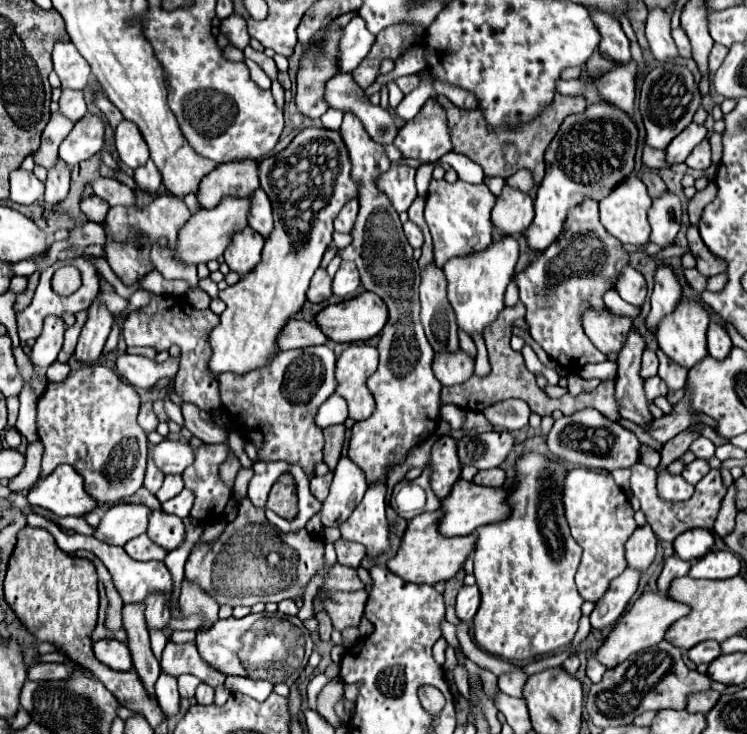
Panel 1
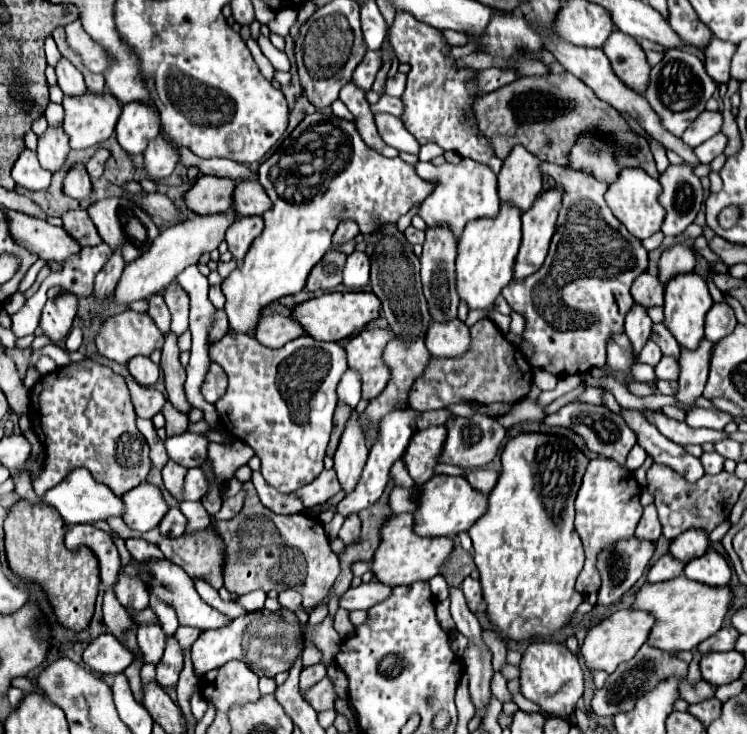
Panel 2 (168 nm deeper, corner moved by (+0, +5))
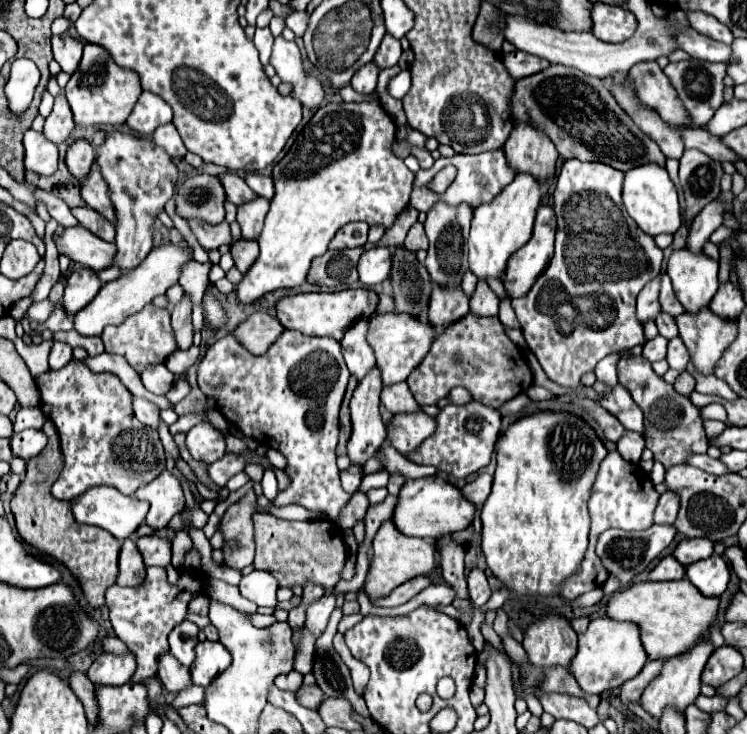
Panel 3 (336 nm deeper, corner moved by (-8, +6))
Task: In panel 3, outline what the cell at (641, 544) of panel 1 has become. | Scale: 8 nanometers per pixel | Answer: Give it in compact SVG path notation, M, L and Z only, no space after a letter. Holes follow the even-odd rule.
M672 491L662 493L656 513L654 513L654 523L674 523L678 509L680 509L680 499L676 497L676 493Z

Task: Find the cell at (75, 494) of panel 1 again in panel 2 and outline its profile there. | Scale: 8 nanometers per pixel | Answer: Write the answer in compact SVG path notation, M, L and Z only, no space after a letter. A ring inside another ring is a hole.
M76 468L68 472L68 476L54 488L50 488L42 500L56 508L66 524L90 524L96 520L106 520L108 516L122 516L124 504L122 500L104 484L96 484L92 474L84 468Z

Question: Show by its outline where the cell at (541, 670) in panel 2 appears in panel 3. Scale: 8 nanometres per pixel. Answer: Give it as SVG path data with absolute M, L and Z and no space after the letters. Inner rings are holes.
M544 615L524 631L524 649L528 661L538 667L568 667L576 655L576 631L562 615Z

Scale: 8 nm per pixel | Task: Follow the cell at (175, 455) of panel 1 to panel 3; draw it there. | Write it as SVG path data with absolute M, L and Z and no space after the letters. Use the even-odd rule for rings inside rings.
M202 421L188 431L186 445L196 461L214 463L226 455L224 435L218 429L214 429L208 421Z

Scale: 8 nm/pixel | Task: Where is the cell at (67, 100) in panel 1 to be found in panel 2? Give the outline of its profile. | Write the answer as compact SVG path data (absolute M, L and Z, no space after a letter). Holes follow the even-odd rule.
M62 58L56 66L56 76L58 76L58 86L66 96L80 96L86 92L84 76L82 72L66 58Z

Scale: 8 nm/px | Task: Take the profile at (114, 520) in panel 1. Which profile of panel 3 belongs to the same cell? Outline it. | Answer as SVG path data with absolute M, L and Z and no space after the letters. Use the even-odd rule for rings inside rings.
M162 471L152 483L140 487L134 495L136 499L150 503L146 523L156 529L166 527L168 521L184 509L182 485L170 471Z

